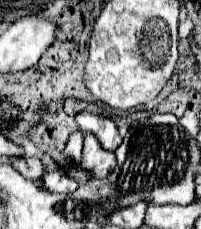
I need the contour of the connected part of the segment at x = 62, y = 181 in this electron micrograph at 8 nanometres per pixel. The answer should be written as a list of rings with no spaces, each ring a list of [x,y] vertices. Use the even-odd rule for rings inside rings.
[[[63,170],[59,172],[47,172],[45,178],[41,178],[41,182],[45,184],[45,188],[49,192],[61,192],[61,194],[73,194],[77,190],[77,180],[69,178]]]

